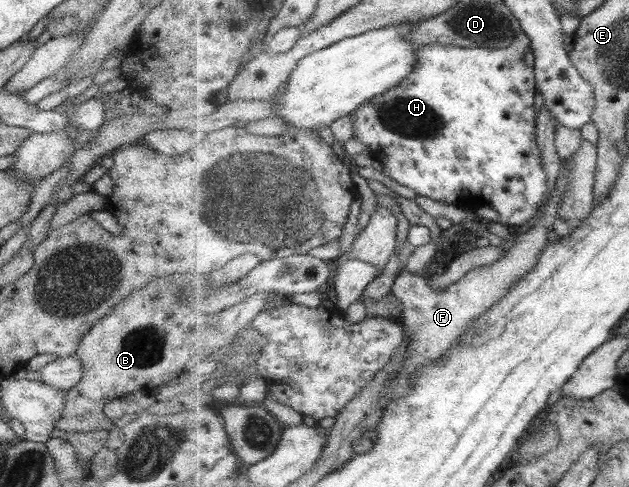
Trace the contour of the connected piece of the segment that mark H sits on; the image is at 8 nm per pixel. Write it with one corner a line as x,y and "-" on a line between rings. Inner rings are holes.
521,31
517,39
513,39
511,43
503,46
465,48
443,43
419,46
417,58
421,58
421,61
417,63
417,69
409,75
408,80
403,81
401,85
389,90
389,92
361,105
358,113
355,114
356,140
366,144
368,150
379,158
386,176
405,187
410,187
417,192
418,196
427,196
435,201
453,203
457,206
476,207
477,205
489,204
500,214
498,221
501,221
502,224
513,229
527,224
533,219
533,215
537,215
543,209
543,205
547,204
545,200
549,193
547,170
545,170
542,160
542,149
538,144
537,136
539,116
537,110
535,110
538,90
537,68
529,66
527,61
527,51
531,46
532,38
525,31

